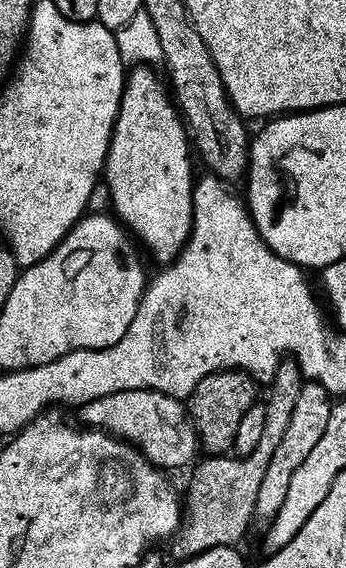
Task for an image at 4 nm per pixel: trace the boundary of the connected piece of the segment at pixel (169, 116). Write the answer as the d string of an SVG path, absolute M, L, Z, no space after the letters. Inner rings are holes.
M143 65L129 72L106 158L104 183L110 186L113 214L122 226L154 254L155 261L162 263L158 265L169 265L178 260L193 233L196 174L190 160L188 128L167 84L150 71Z

